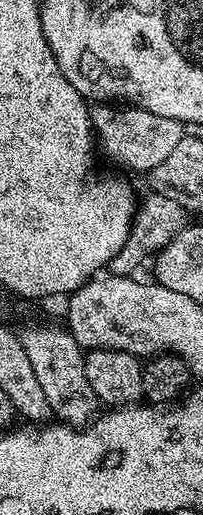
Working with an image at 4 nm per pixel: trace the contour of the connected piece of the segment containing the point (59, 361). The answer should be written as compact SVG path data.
M38 324L27 332L23 331L21 337L24 354L28 354L28 363L32 365L40 387L44 389L51 413L64 424L89 424L99 411L100 401L92 386L88 386L88 374L84 370L86 352L78 345L76 338L72 338L72 334L65 327L53 328L50 324Z

